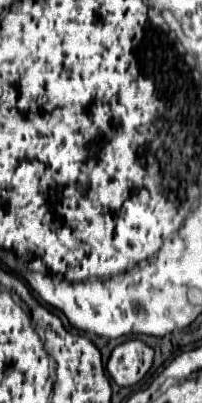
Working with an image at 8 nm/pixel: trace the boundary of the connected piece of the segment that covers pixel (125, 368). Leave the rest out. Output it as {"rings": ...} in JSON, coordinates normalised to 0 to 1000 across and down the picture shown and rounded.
{"rings":[[[629,844],[589,854],[530,898],[530,923],[579,958],[678,953],[757,903],[757,864],[698,844]]]}

